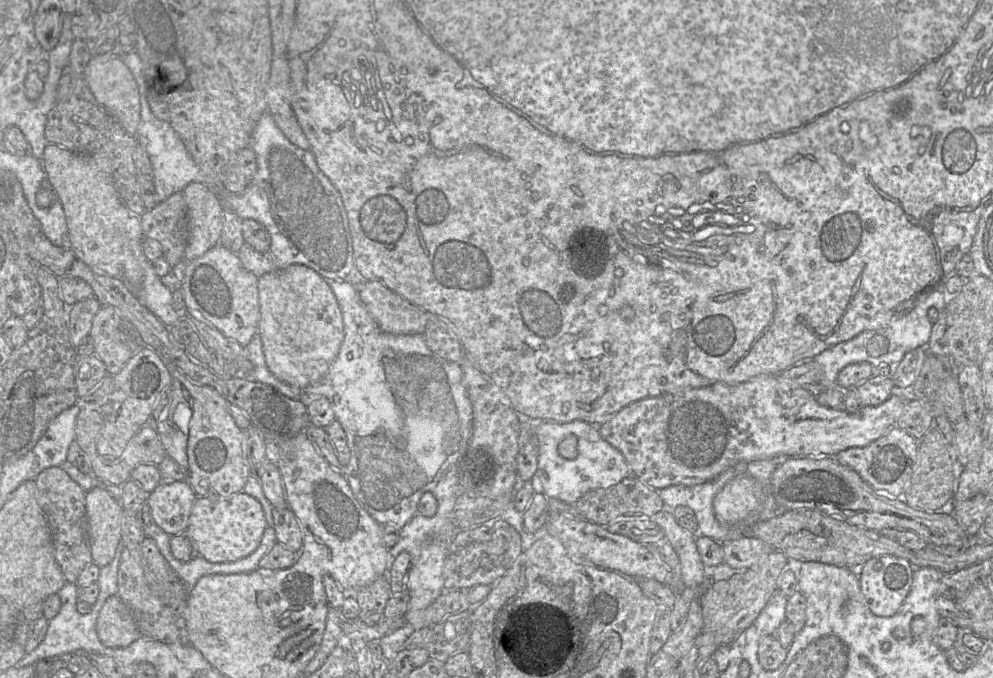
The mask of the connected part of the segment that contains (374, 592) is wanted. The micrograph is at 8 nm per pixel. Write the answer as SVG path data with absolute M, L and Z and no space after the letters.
M387 574L364 588L347 593L354 593L360 608L358 620L368 626L376 625L382 619L386 603L392 595Z

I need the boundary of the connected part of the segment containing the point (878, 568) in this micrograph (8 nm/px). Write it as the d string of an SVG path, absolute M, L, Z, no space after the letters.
M884 555L868 560L857 571L860 588L871 612L878 617L895 615L908 596L915 567L907 560L892 555Z

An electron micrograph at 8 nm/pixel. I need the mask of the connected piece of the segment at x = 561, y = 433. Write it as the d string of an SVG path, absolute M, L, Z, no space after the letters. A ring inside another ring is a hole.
M550 421L531 422L531 440L538 450L536 476L542 483L543 494L568 504L575 504L587 492L614 486L632 476L631 469L624 456L611 446L600 434L597 426L583 421L557 423ZM567 436L575 436L578 454L573 460L560 456L558 446Z

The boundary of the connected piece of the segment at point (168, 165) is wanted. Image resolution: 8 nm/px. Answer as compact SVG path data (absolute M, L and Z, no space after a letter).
M137 51L123 54L120 58L130 69L138 86L141 119L135 137L137 143L146 151L151 160L156 191L156 202L159 204L165 201L172 194L181 192L192 182L199 182L206 185L207 178L200 171L176 131L168 122L158 119L152 113L147 100L148 82L146 81L143 64Z

